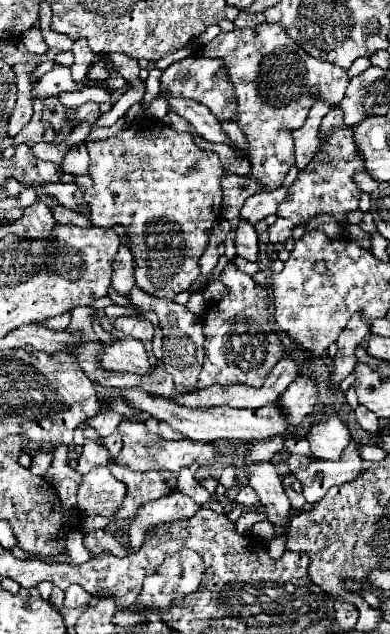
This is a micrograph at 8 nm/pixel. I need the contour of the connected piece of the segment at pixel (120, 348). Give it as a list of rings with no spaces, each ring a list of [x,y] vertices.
[[[96,315],[96,317],[100,319],[102,327],[106,331],[110,331],[118,339],[118,343],[106,345],[104,353],[98,359],[104,369],[124,371],[124,373],[136,373],[136,375],[148,375],[148,373],[154,371],[154,367],[148,361],[148,355],[144,351],[142,341],[138,341],[138,339],[134,339],[130,335],[114,331],[112,325],[110,325],[110,321],[104,315]]]

